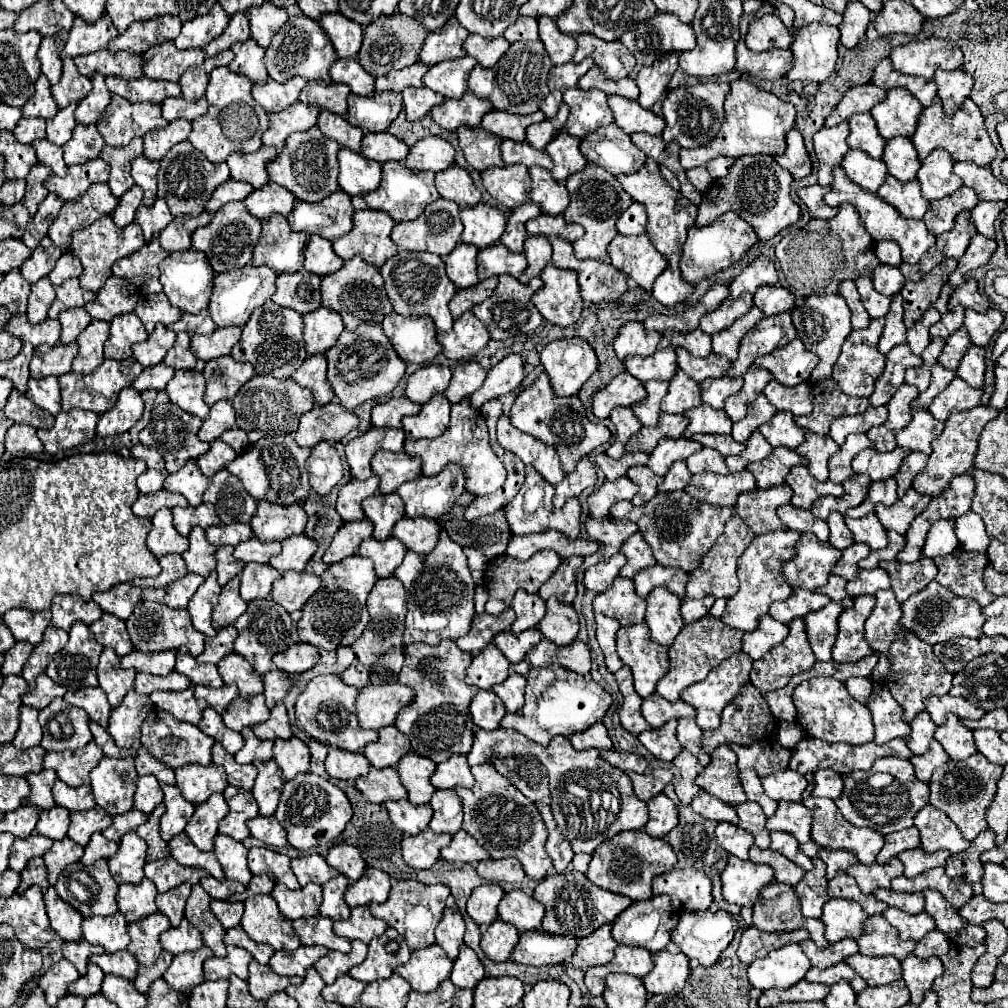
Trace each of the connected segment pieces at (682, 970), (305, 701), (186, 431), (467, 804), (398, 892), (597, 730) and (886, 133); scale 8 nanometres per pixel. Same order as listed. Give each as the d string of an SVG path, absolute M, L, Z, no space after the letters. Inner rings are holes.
M661 950L653 954L653 970L643 976L643 984L649 994L669 994L683 990L689 976L689 958L683 952Z
M317 676L313 678L295 704L295 716L297 716L297 728L303 730L307 736L315 738L321 744L327 744L331 748L343 748L349 752L361 752L367 744L377 740L375 730L363 730L357 724L357 710L355 710L355 698L359 690L343 684L339 676Z
M167 402L167 404L159 404L153 408L149 424L139 432L139 442L149 448L155 448L163 456L167 464L167 472L177 472L179 468L183 468L185 462L197 460L201 454L209 450L209 444L197 438L199 428L201 428L201 420L197 416L181 410L177 404Z
M493 764L473 766L471 772L475 776L475 786L455 788L463 802L463 830L471 834L489 852L491 858L517 858L531 880L543 880L545 876L553 874L555 870L551 868L551 860L545 852L547 828L537 806L527 796L523 796L507 778L503 778L493 768Z
M401 880L401 882L393 882L387 902L371 904L369 910L373 912L375 918L381 918L391 928L395 928L405 938L405 942L411 950L421 950L421 948L435 944L435 928L437 928L439 920L443 918L445 900L449 894L451 892L445 884L427 886L427 884L421 884L415 880Z
M603 722L599 724L593 724L591 728L575 734L575 736L569 736L571 744L577 748L577 750L587 750L587 748L597 748L597 750L611 750L613 744L607 736L607 728L603 726Z
M893 88L887 92L887 98L871 110L871 116L877 122L877 130L885 140L895 136L913 136L919 112L923 106L915 96L903 88Z

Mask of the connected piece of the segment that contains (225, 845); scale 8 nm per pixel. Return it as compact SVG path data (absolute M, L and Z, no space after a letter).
M217 834L215 836L215 856L219 864L223 866L227 880L235 880L245 886L251 882L253 874L247 868L247 848L241 842L229 836Z

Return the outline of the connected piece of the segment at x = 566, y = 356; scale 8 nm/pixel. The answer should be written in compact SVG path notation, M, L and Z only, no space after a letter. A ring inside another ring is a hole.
M561 338L547 344L541 364L557 396L575 396L599 368L595 350L583 338Z

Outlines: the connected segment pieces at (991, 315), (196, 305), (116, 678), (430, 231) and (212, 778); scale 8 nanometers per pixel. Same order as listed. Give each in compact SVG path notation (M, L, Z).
M989 308L983 314L975 310L965 312L965 328L975 346L981 346L981 348L989 346L993 334L1001 328L1001 324L1003 324L1003 314L997 308Z
M185 250L185 252L171 252L163 262L161 262L161 284L163 284L163 292L167 294L169 302L175 308L181 308L181 312L191 312L197 314L203 308L209 306L209 298L213 292L213 278L215 272L207 260L207 256L203 256L203 252L199 250Z
M103 648L99 656L97 676L99 676L99 686L107 694L111 708L117 708L121 704L123 696L133 688L137 674L135 670L123 670L119 662L121 660L113 648Z
M439 198L431 202L419 218L409 222L397 222L391 232L391 240L397 244L399 250L431 252L445 258L461 242L461 232L463 232L463 224L459 220L459 206L455 202L447 202L445 198Z
M187 764L183 768L177 768L175 774L177 774L177 788L181 790L183 798L195 806L209 800L211 794L223 792L227 786L227 776L223 768L215 764L209 766Z

